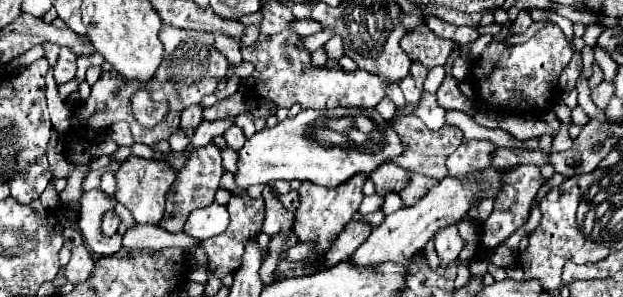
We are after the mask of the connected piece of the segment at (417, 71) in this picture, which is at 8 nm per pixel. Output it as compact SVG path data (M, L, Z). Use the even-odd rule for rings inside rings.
M412 62L412 68L410 68L410 76L414 78L414 82L416 82L416 86L422 90L422 84L424 84L424 80L426 80L426 74L428 74L428 68L426 66L422 66L420 62Z

